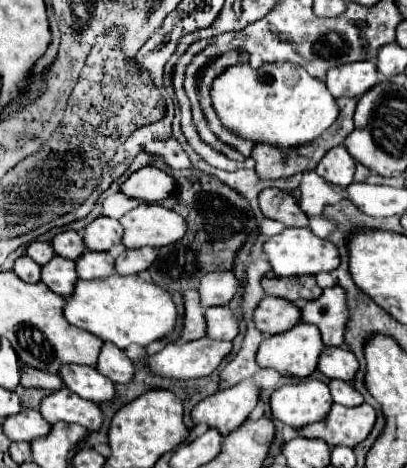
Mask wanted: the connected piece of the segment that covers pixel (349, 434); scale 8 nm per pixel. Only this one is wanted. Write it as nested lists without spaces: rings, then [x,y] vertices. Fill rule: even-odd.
[[[367,403],[359,407],[333,405],[333,411],[329,413],[329,419],[325,419],[325,423],[313,423],[313,427],[303,427],[297,433],[307,439],[323,439],[329,447],[355,447],[367,439],[375,425],[375,419],[377,413]]]

